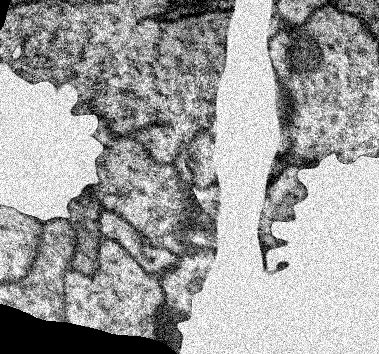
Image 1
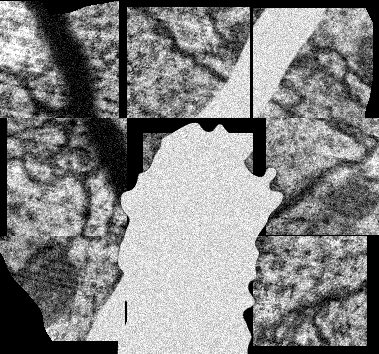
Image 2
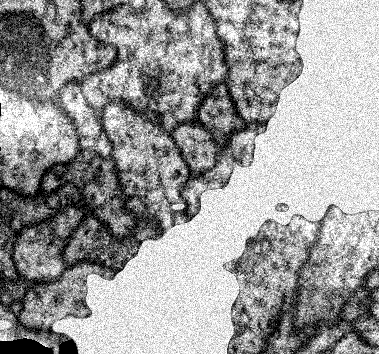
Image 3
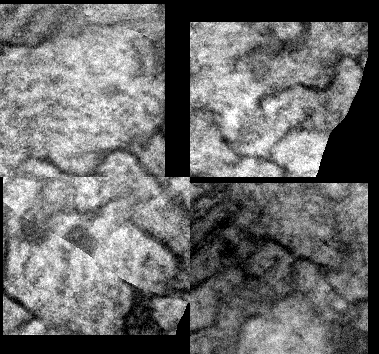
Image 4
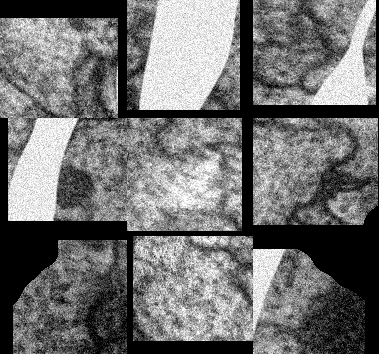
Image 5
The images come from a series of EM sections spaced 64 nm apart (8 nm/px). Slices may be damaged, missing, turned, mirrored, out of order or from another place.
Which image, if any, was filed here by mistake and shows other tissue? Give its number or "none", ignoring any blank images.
none

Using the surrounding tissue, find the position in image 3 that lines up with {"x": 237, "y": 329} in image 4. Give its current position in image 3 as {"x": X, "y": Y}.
{"x": 26, "y": 203}

